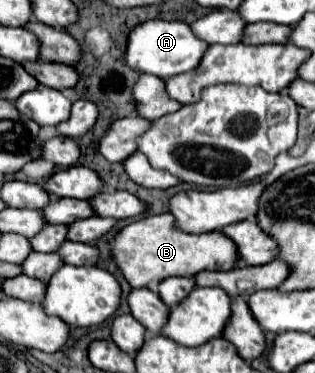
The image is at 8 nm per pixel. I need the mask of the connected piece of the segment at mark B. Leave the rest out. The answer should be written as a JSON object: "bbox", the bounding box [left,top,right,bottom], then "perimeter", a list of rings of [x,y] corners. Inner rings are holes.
{"bbox":[111,213,239,289],"perimeter":[[[171,213],[149,215],[127,225],[111,241],[113,257],[131,287],[141,289],[149,283],[161,283],[167,277],[195,277],[201,271],[231,271],[239,265],[237,245],[221,231],[191,235],[175,227]]]}

